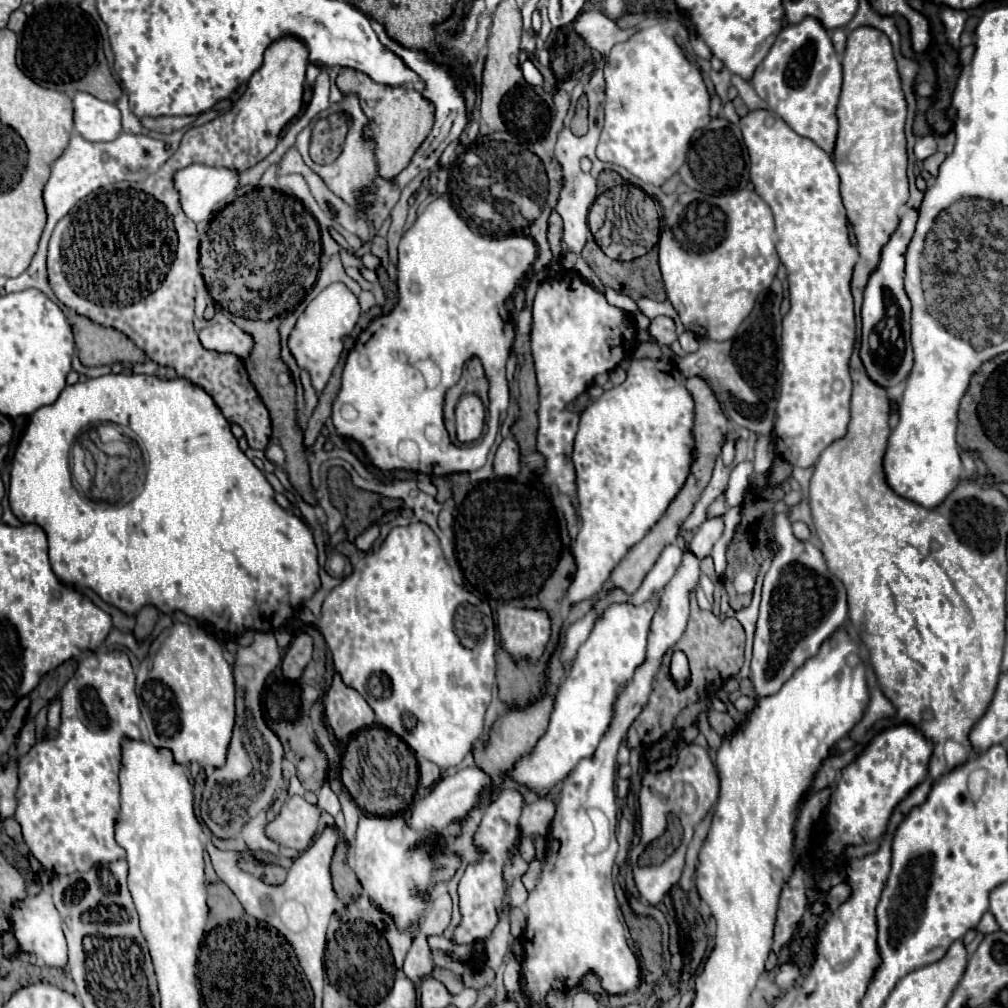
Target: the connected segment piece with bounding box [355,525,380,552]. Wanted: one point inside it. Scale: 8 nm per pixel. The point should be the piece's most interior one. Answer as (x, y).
(363, 542)

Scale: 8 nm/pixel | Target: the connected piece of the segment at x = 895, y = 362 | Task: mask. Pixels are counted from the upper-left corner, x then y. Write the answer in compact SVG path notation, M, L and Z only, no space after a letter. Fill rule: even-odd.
M901 207L899 225L891 233L887 245L881 249L879 265L869 275L869 281L863 289L863 307L861 307L861 363L873 383L883 389L891 389L905 381L913 367L913 349L909 341L909 319L911 319L911 301L903 289L903 271L905 271L905 251L913 237L917 223L917 211ZM887 295L887 303L885 303Z

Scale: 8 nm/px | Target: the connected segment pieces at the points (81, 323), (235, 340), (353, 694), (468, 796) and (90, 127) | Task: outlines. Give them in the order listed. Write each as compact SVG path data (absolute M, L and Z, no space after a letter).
M71 315L69 325L75 335L75 347L83 365L101 363L143 363L145 353L115 329L103 329L81 315Z
M231 321L221 323L209 323L199 331L201 345L209 351L217 353L235 353L237 357L245 359L249 355L249 349L253 347L253 339L247 333L241 333L237 325Z
M335 675L331 681L325 699L325 711L335 731L335 737L341 739L341 743L345 743L349 735L355 733L357 729L369 727L375 721L375 713L367 705L367 701L355 689L343 685L339 675Z
M467 767L463 771L459 771L453 777L441 777L431 791L427 791L425 795L421 795L421 799L415 803L415 807L411 807L411 815L407 819L407 825L415 831L425 831L425 829L445 829L445 825L449 825L455 819L465 817L465 813L469 813L477 801L479 801L479 793L485 785L489 785L489 777L485 773L481 773L481 769L477 767Z
M77 91L73 97L75 131L87 141L113 141L121 133L121 113L113 103Z

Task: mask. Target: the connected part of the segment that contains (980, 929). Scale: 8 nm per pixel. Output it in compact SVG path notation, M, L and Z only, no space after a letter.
M985 913L983 919L981 919L979 925L977 925L977 933L981 933L981 935L993 933L993 931L997 931L997 929L999 929L999 925L993 921L993 915L991 915L991 913Z

